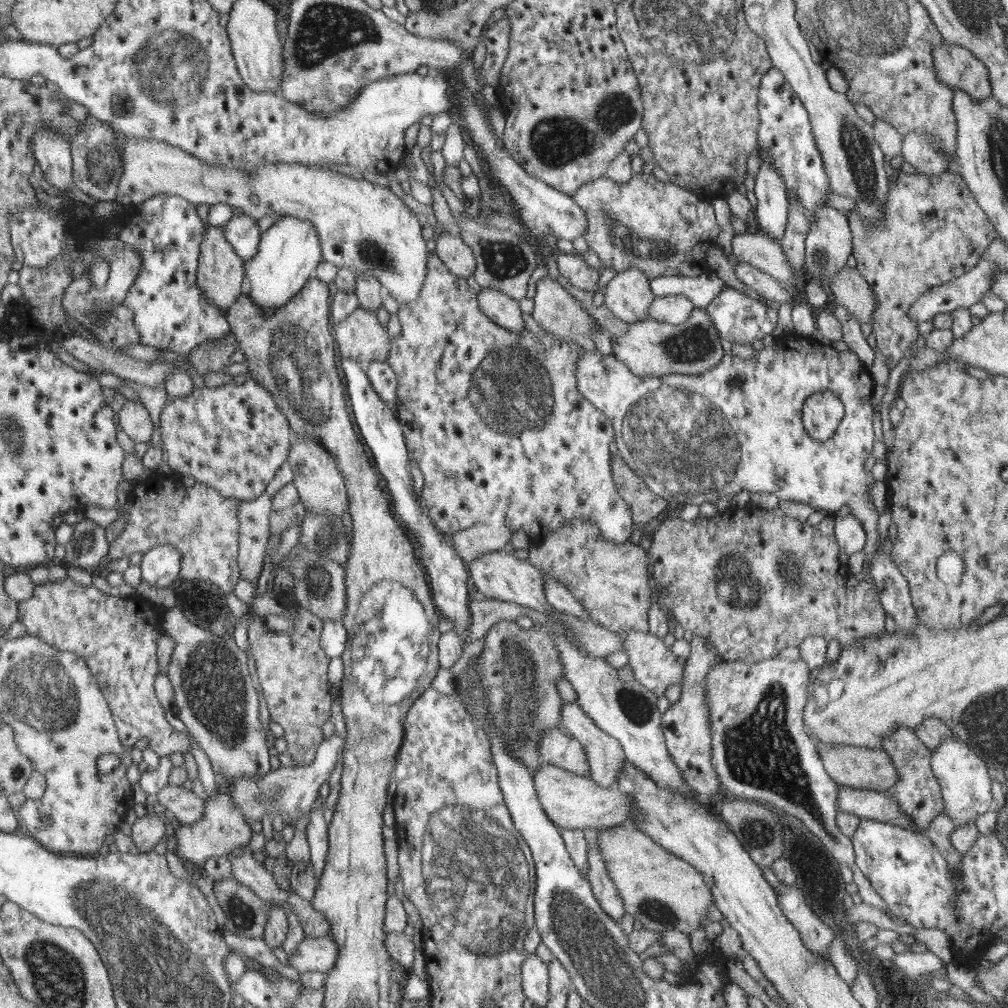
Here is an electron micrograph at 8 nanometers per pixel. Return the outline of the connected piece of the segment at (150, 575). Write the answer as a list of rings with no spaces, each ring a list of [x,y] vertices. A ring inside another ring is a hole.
[[[156,546],[143,555],[141,578],[162,591],[180,578],[182,556],[174,546]]]

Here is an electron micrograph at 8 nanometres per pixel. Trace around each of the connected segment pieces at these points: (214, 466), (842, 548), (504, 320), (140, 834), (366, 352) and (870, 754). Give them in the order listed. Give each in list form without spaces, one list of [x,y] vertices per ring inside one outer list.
[[[248,378],[240,386],[234,383],[216,388],[192,385],[192,393],[188,397],[169,398],[158,418],[165,462],[174,475],[192,476],[196,482],[215,487],[228,498],[238,498],[243,502],[264,495],[276,471],[287,462],[291,440],[294,438],[294,431],[286,415],[276,406],[274,396],[253,378]]]
[[[852,513],[845,517],[836,516],[834,532],[840,553],[850,556],[865,548],[867,541],[864,527]]]
[[[481,290],[479,304],[483,313],[492,322],[513,333],[526,331],[519,302],[496,290]]]
[[[150,813],[138,818],[131,828],[131,838],[139,847],[140,852],[152,850],[160,839],[176,828],[176,820],[171,822],[164,814]]]
[[[358,308],[336,324],[335,338],[339,344],[340,356],[354,358],[358,362],[386,361],[391,350],[388,330],[380,325],[376,313],[362,308]]]
[[[818,740],[814,742],[826,773],[839,786],[883,793],[898,783],[898,770],[894,768],[888,754],[882,748],[868,749],[848,744],[824,744]]]

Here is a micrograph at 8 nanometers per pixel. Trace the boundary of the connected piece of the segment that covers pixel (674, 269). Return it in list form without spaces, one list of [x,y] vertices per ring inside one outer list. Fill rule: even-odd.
[[[653,174],[647,176],[645,182],[631,178],[626,183],[615,182],[605,176],[587,182],[572,197],[588,219],[588,230],[584,237],[590,249],[599,255],[598,258],[607,267],[614,266],[613,269],[616,272],[622,273],[635,267],[644,271],[649,278],[660,276],[698,277],[705,273],[714,274],[714,270],[710,270],[706,264],[706,250],[716,244],[716,234],[718,234],[714,208],[710,204],[706,204],[706,200],[700,202],[692,191],[687,191],[684,187],[672,182],[662,182]]]

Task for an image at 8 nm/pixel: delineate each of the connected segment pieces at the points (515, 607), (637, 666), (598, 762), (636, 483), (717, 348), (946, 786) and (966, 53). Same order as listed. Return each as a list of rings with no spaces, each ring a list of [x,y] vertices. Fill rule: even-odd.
[[[490,598],[473,600],[471,604],[471,628],[466,644],[485,637],[497,622],[515,620],[526,611],[522,606],[513,602]]]
[[[642,630],[622,632],[622,635],[625,638],[625,642],[623,642],[624,652],[629,658],[629,665],[633,668],[634,678],[638,683],[647,687],[649,691],[661,697],[671,684],[679,683],[681,685],[686,681],[684,660],[676,658],[671,649],[666,647],[662,638]]]
[[[565,702],[562,712],[562,722],[560,726],[564,726],[574,739],[578,739],[586,748],[587,762],[591,768],[591,779],[595,780],[600,787],[613,787],[618,782],[618,776],[622,772],[622,766],[626,764],[626,757],[620,743],[616,739],[607,735],[601,728],[598,728],[594,721],[582,710],[582,707],[577,703]]]
[[[621,454],[611,457],[611,467],[619,493],[631,506],[635,527],[642,530],[652,518],[660,518],[660,514],[672,506],[670,499],[652,490],[652,485],[640,478]]]
[[[705,308],[699,309],[698,316],[692,316],[688,324],[672,325],[650,318],[632,323],[624,337],[612,338],[612,355],[627,363],[636,375],[702,374],[714,369],[729,350]]]
[[[956,734],[944,739],[940,746],[936,747],[930,760],[934,777],[938,780],[942,792],[945,814],[957,827],[975,822],[978,816],[995,806],[991,794],[993,780],[989,777],[987,765],[968,744],[958,739]]]
[[[943,40],[942,46],[932,50],[932,55],[937,72],[937,80],[948,85],[952,92],[956,89],[963,90],[975,101],[981,101],[982,99],[987,99],[992,96],[991,82],[989,81],[989,74],[988,70],[986,70],[986,66],[978,61],[978,58],[975,58],[974,54],[968,49],[960,45],[948,46]]]

